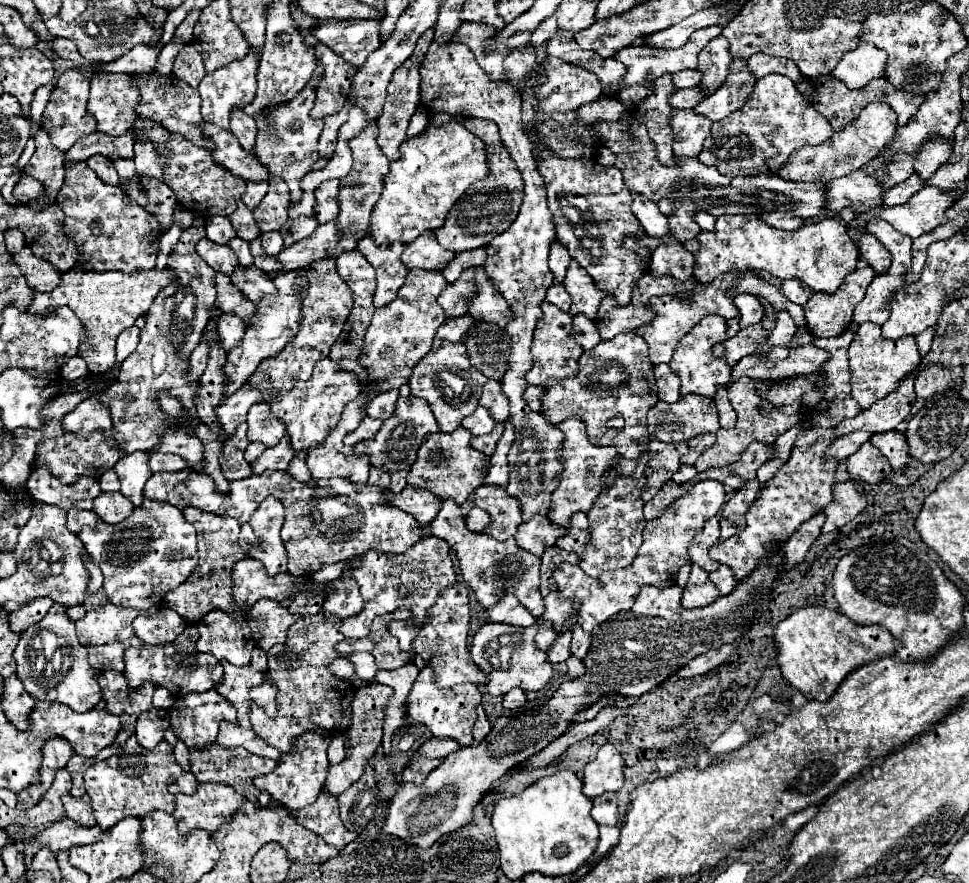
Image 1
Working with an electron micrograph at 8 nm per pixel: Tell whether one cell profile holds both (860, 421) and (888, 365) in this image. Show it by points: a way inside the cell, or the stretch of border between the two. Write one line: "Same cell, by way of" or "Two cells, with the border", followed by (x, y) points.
Two cells, with the border (863, 410), (869, 409), (874, 403), (895, 391), (895, 388), (898, 388), (904, 377), (914, 374)

